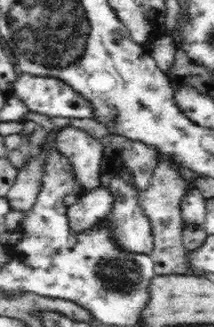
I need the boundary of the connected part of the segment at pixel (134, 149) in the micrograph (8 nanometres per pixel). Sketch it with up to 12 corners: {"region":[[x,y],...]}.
{"region":[[132,141],[124,160],[135,175],[134,185],[148,188],[161,152]]}

